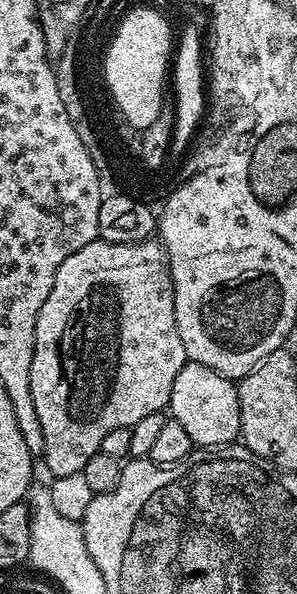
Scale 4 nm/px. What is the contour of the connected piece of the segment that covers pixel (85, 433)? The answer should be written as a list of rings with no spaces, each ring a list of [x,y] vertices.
[[[97,238],[82,246],[82,250],[70,254],[70,258],[66,258],[66,262],[58,266],[50,298],[46,298],[46,302],[42,302],[42,310],[38,310],[34,362],[30,362],[30,394],[34,397],[34,410],[38,413],[44,439],[42,459],[45,466],[52,471],[51,475],[57,477],[83,472],[86,462],[90,462],[90,458],[94,458],[94,454],[100,451],[102,438],[106,438],[110,430],[132,429],[135,424],[142,422],[142,418],[146,418],[146,414],[164,412],[174,390],[174,378],[178,378],[178,370],[182,370],[182,366],[187,363],[188,355],[182,346],[182,338],[178,338],[178,322],[174,318],[174,290],[168,265],[168,251],[159,239],[149,238],[133,244],[115,244]]]

